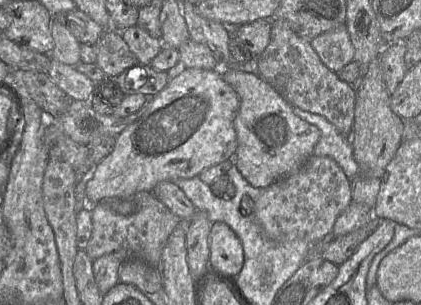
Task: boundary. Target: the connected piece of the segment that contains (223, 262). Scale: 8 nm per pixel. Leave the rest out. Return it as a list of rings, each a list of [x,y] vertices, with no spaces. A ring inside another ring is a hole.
[[[226,223],[211,224],[209,250],[211,270],[226,274],[239,274],[244,265],[243,245]]]

